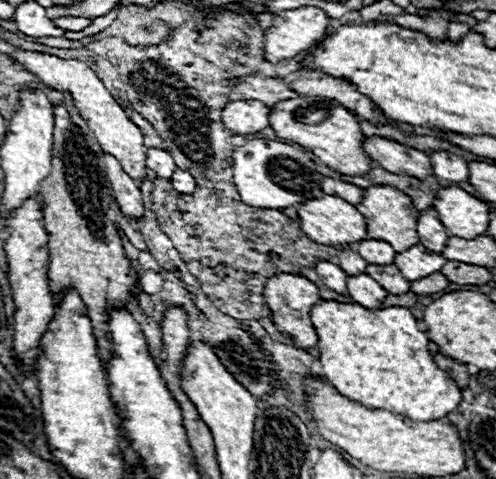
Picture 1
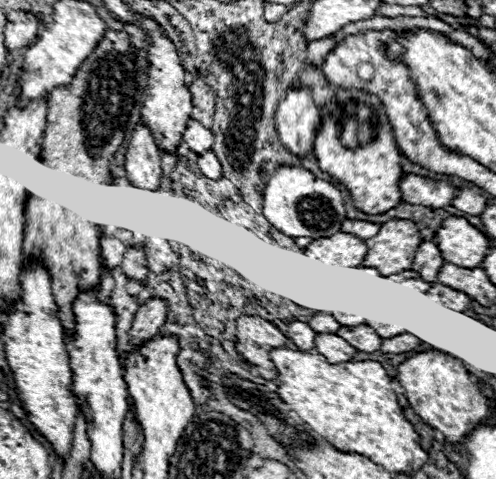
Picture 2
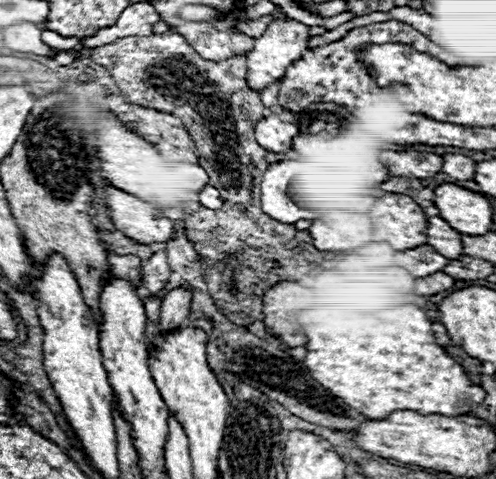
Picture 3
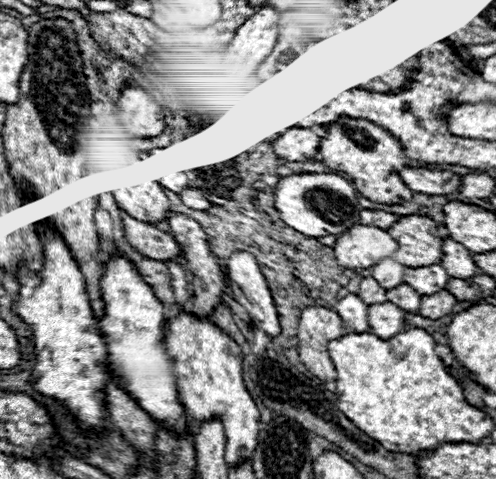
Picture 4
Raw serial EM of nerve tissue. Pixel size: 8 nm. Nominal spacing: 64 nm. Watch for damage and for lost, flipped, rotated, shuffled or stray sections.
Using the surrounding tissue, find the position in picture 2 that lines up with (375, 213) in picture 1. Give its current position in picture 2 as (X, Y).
(376, 243)

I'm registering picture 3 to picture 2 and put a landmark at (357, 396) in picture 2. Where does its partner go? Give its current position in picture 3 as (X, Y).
(389, 347)

